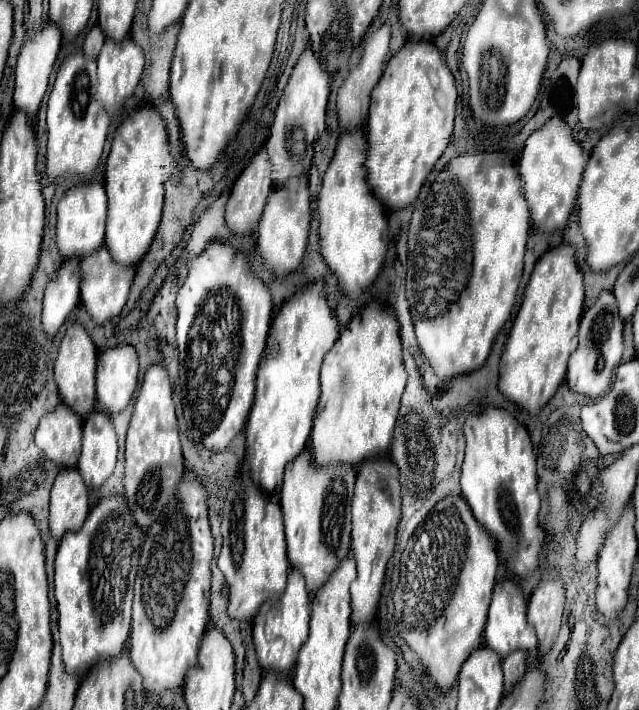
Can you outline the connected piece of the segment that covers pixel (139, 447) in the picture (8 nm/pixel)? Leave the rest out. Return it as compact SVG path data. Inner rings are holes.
M153 364L145 372L125 442L125 498L141 528L147 528L161 514L161 508L173 498L175 482L179 482L181 476L183 456L171 380L161 364Z

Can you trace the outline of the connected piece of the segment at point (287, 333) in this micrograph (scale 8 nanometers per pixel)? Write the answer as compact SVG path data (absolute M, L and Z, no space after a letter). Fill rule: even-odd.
M323 280L297 288L295 294L287 302L283 302L277 316L273 318L273 324L271 324L269 336L267 336L267 344L265 344L265 352L263 352L263 358L261 358L259 370L257 370L255 402L253 402L251 414L247 418L247 428L245 428L247 454L249 454L253 482L269 494L275 494L281 488L285 466L307 446L317 402L319 402L319 366L323 362L323 356L331 350L331 346L335 344L337 338L339 338L339 324L327 302L327 290L325 290Z

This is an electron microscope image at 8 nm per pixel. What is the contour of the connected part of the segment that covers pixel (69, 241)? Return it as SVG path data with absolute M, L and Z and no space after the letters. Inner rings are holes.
M101 182L79 184L65 192L61 202L57 204L57 248L63 258L91 254L103 246L105 238L105 216L107 216L107 196Z

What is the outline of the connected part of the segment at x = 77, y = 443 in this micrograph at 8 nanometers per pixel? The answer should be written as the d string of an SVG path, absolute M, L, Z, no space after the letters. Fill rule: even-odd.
M59 404L41 418L35 430L37 448L59 468L75 468L81 450L83 418L67 404Z

